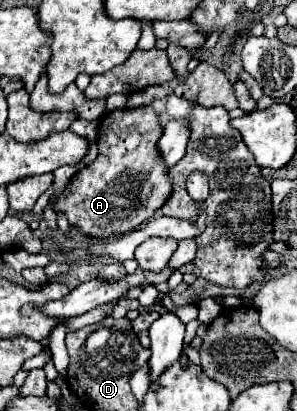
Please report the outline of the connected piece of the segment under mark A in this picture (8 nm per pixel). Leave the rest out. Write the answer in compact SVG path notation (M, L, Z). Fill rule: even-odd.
M151 106L133 110L115 110L99 118L99 156L93 164L79 170L67 190L55 198L55 210L65 212L67 220L77 220L85 234L109 238L137 230L143 222L169 200L169 168L157 154L157 142L163 134L159 116Z

